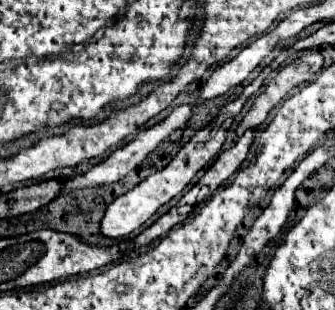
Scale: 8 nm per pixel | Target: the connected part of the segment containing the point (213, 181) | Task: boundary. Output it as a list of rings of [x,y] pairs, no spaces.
[[[246,131],[232,149],[220,153],[218,159],[206,169],[204,177],[200,179],[200,185],[206,185],[210,187],[210,191],[216,191],[228,177],[232,177],[242,165],[242,161],[246,159],[246,153],[252,143],[252,135],[254,131]]]

